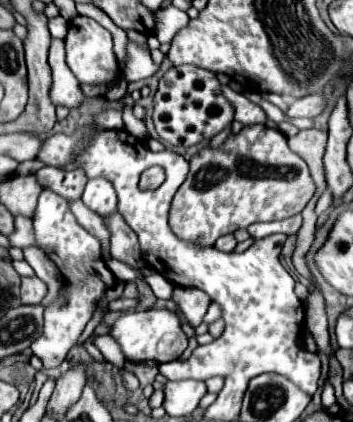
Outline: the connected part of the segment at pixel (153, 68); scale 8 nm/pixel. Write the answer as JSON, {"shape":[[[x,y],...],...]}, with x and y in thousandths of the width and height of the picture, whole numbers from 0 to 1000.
{"shape":[[[365,100],[360,123],[365,123],[365,147],[360,147],[354,166],[348,166],[348,185],[354,185],[360,194],[411,190],[411,185],[433,180],[433,175],[450,166],[450,156],[428,142],[422,118],[394,114],[394,109],[382,109],[382,104]]]}

